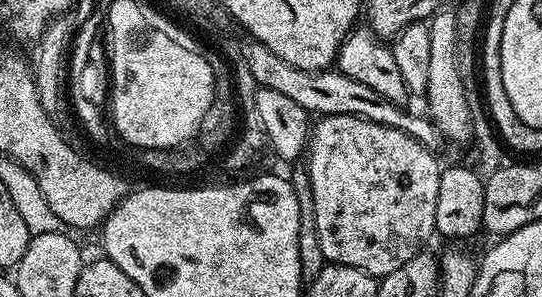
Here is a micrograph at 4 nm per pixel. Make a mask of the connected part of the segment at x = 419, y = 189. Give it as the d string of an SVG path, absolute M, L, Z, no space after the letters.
M326 115L315 120L310 131L310 146L306 151L306 166L310 185L314 189L314 217L318 217L318 242L329 264L341 263L347 267L362 269L370 276L383 277L394 273L394 269L406 265L410 257L419 255L425 250L424 242L430 237L433 238L436 230L434 208L438 205L438 181L442 170L442 163L439 163L432 155L435 154L429 148L424 147L414 137L407 135L405 131L378 125L374 121L360 119L357 115Z

